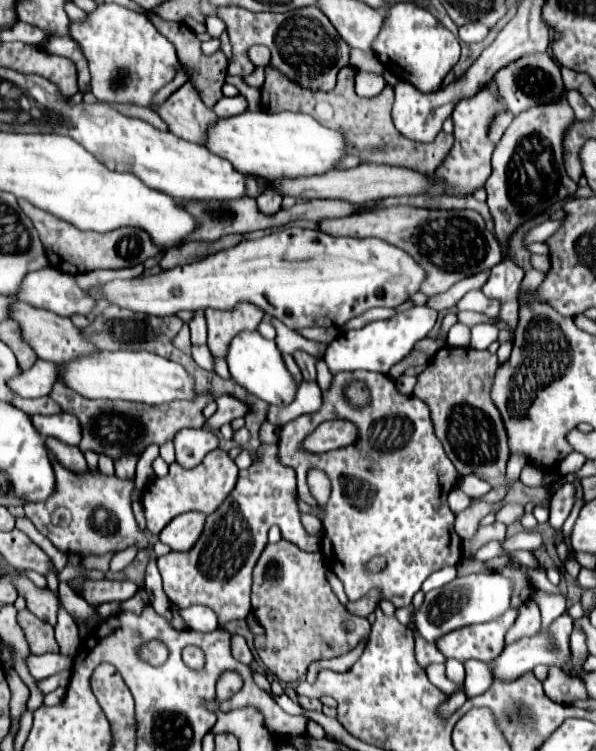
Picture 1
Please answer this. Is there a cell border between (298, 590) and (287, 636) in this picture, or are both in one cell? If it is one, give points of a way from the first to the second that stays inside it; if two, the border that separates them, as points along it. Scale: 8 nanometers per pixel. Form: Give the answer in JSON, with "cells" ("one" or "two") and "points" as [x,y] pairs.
{"cells":"one","points":[[295,614]]}

